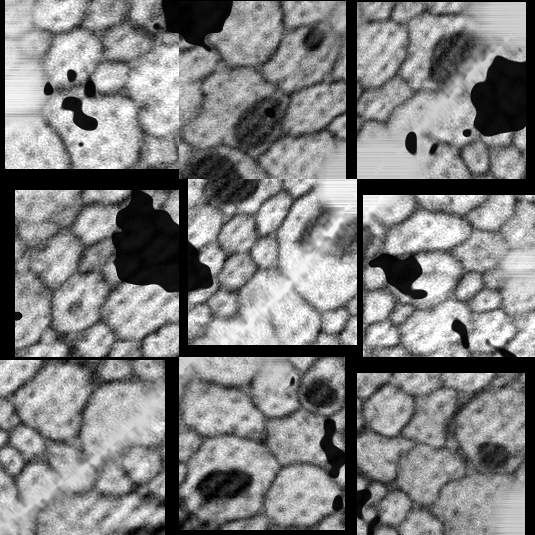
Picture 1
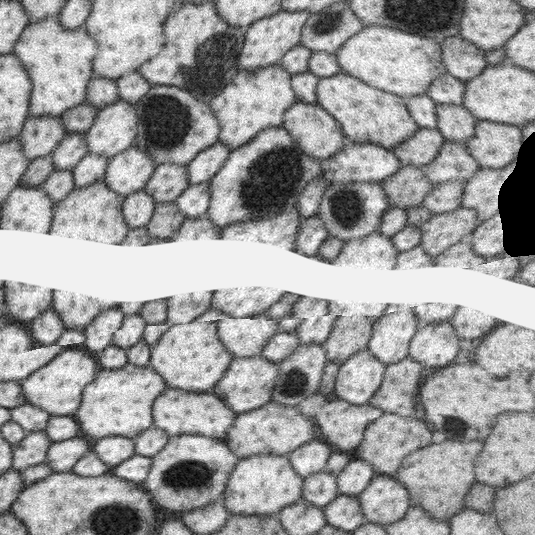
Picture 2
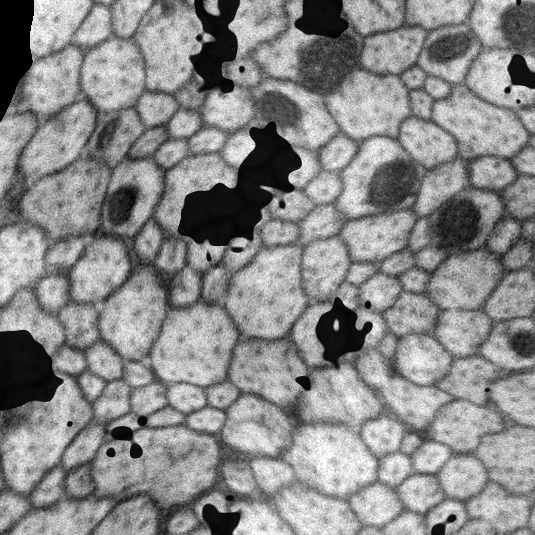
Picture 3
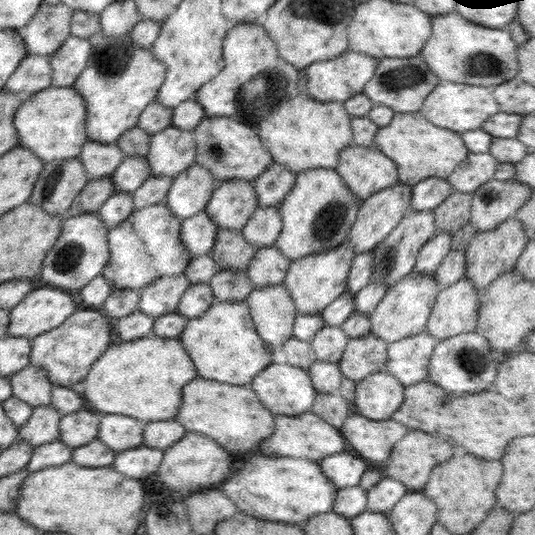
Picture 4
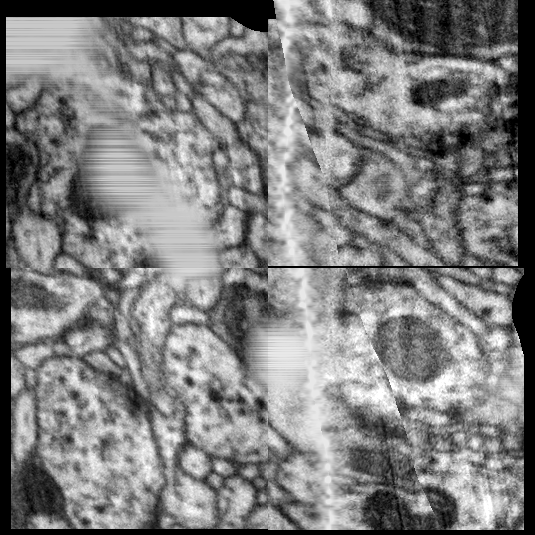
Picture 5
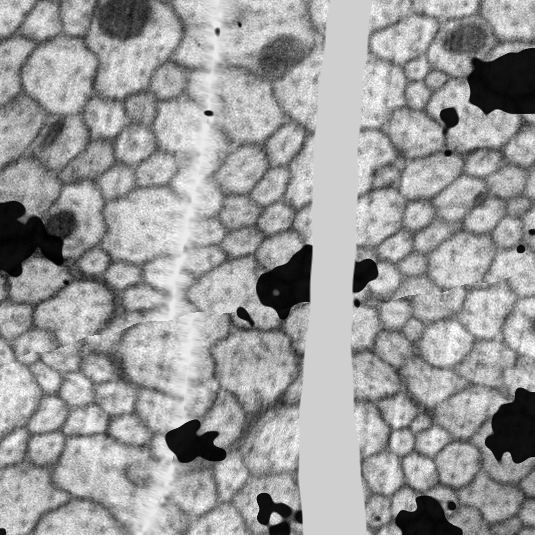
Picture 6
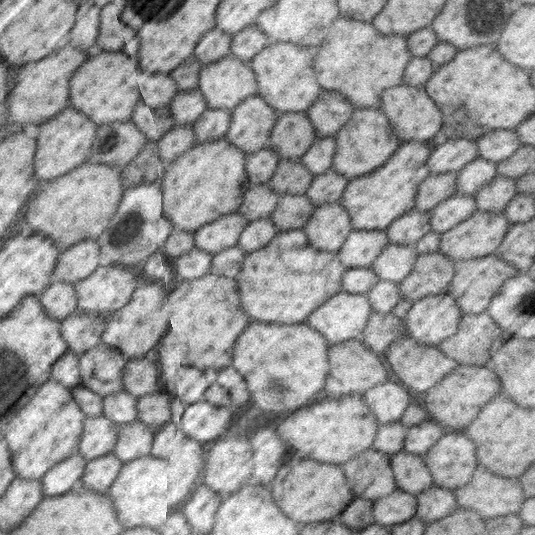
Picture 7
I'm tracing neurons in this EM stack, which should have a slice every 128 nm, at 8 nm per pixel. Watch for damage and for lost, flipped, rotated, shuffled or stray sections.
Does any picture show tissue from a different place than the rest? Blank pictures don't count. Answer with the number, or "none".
5

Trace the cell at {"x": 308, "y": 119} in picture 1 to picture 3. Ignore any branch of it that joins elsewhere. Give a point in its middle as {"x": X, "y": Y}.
{"x": 391, "y": 54}

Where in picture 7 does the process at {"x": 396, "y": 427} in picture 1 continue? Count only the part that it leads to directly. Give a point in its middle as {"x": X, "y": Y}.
{"x": 432, "y": 320}

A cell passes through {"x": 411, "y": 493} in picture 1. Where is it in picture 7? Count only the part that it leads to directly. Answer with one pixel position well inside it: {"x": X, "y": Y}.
{"x": 455, "y": 402}

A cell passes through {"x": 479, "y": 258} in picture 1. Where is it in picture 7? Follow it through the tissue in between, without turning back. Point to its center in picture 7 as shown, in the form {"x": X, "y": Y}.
{"x": 525, "y": 161}

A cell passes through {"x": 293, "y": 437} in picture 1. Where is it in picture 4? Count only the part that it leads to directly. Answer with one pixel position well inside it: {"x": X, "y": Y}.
{"x": 305, "y": 438}

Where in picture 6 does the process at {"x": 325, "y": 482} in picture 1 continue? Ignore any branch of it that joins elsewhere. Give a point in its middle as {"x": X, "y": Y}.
{"x": 288, "y": 439}

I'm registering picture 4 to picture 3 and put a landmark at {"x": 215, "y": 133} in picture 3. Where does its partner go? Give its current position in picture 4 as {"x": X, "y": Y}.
{"x": 149, "y": 189}

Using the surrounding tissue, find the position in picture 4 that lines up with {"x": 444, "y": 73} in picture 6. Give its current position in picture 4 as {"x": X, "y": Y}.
{"x": 399, "y": 106}

